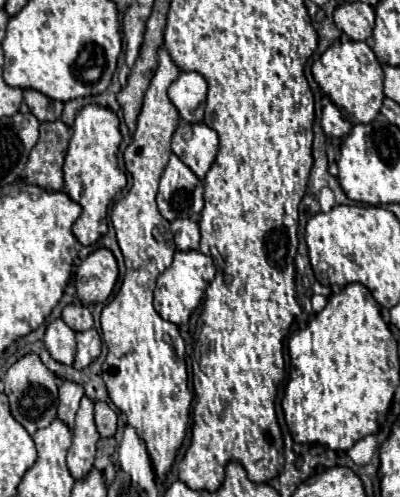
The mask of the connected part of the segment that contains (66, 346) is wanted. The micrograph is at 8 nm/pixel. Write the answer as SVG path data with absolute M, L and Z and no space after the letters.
M58 318L46 326L44 344L46 344L46 348L54 360L58 360L62 364L74 362L74 356L76 356L74 330L62 318Z

